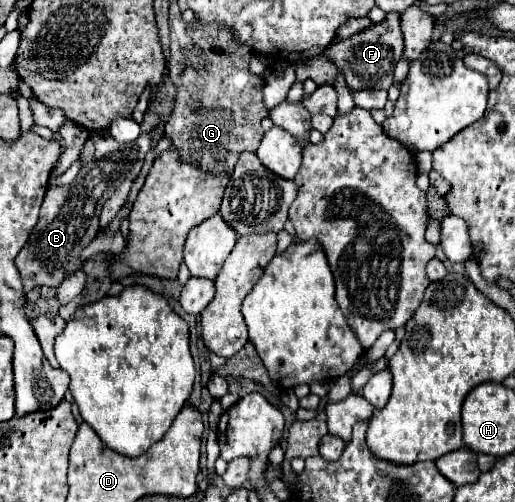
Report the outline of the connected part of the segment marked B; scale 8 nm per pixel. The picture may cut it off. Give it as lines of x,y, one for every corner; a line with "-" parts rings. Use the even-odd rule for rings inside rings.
158,127
152,133
142,133
132,143
118,143
112,139
108,131
94,133
92,137
96,145
94,159
80,169
78,177
70,185
48,187
36,231
32,231
26,247
16,257
16,267
20,271
26,293
36,285
58,287
64,277
72,275
72,271
78,265
80,251
94,239
98,231
102,203
112,195
112,191
122,181
126,179
134,181
138,177
144,163
144,155
152,145
156,145
162,139
162,135
164,127

